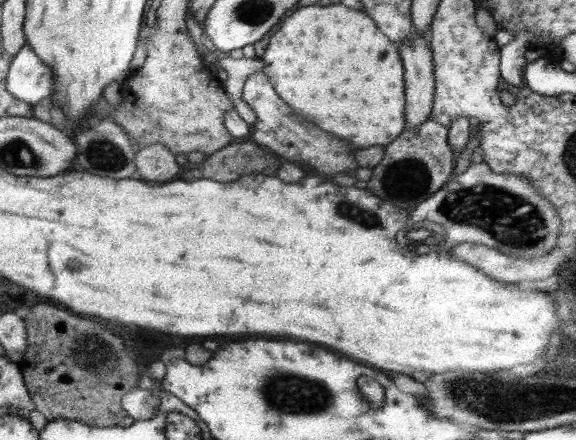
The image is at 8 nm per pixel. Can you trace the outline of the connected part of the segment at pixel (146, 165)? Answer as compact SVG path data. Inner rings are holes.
M159 143L136 149L135 166L140 179L161 183L173 180L181 168L175 155Z

